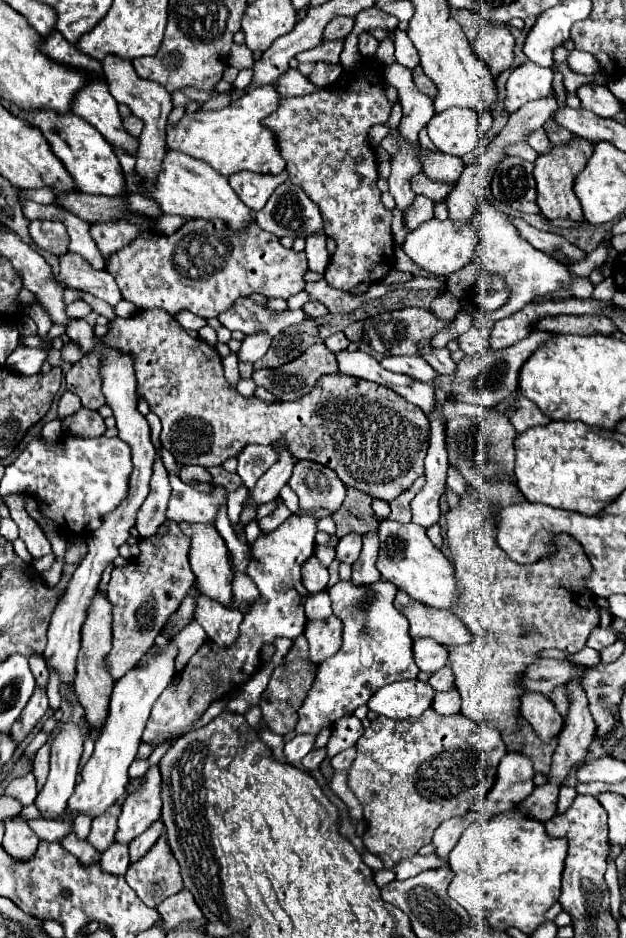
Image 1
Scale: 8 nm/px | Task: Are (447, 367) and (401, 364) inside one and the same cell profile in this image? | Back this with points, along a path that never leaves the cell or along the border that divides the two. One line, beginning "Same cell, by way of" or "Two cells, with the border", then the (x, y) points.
Two cells, with the border (421, 355), (441, 375)

